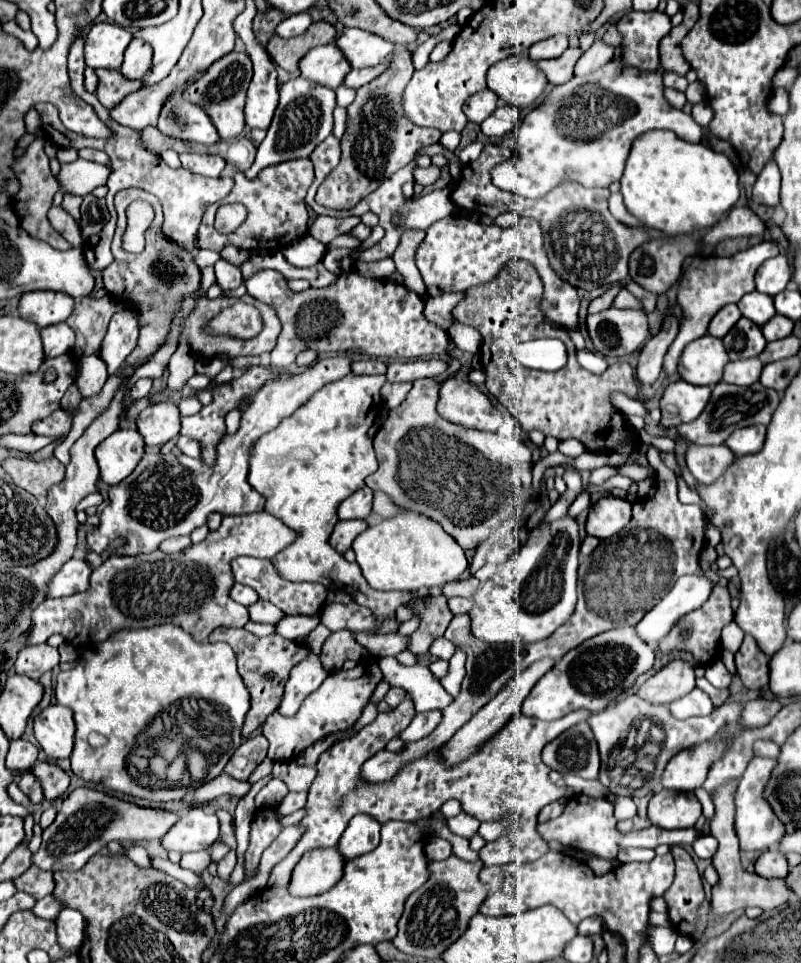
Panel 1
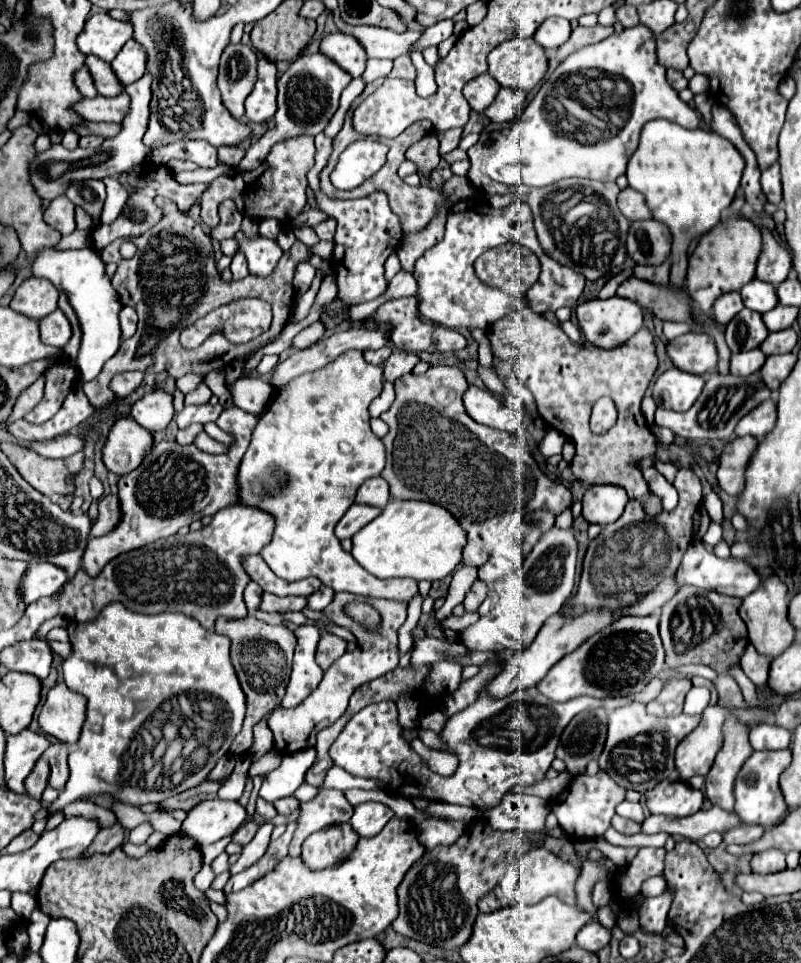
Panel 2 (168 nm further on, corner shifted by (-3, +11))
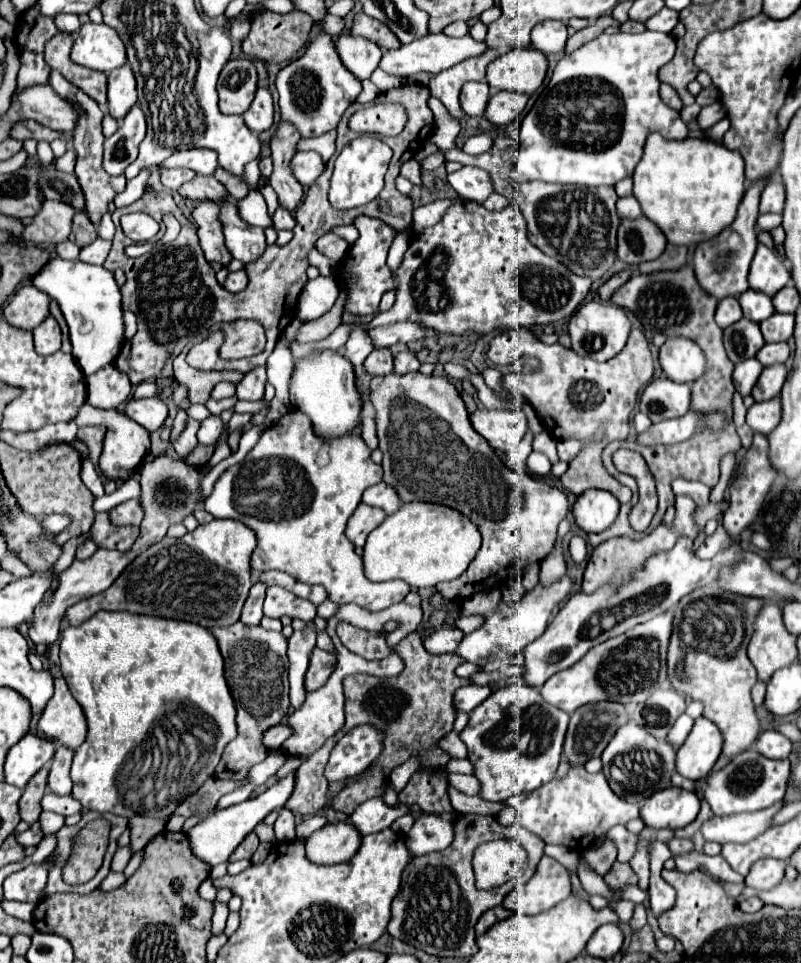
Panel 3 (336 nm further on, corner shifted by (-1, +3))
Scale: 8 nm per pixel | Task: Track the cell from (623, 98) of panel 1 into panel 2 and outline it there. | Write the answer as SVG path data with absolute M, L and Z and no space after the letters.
M637 24L635 28L625 28L621 34L611 34L599 44L591 44L567 56L511 128L513 140L489 158L485 174L507 186L525 184L535 188L551 186L563 178L575 176L589 180L617 180L617 176L625 174L627 162L639 144L641 126L653 118L665 118L689 130L699 126L697 110L683 102L667 82L665 66L661 66L655 56L651 30Z

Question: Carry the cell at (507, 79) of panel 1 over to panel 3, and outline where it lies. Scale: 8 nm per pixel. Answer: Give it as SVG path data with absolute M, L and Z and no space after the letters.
M515 48L487 66L491 90L517 90L533 94L545 80L547 58L535 48Z

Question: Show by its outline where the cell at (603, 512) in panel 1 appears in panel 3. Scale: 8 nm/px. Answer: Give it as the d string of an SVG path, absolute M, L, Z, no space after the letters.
M587 490L573 504L573 516L577 526L591 534L601 532L613 524L619 512L619 502L605 490Z

